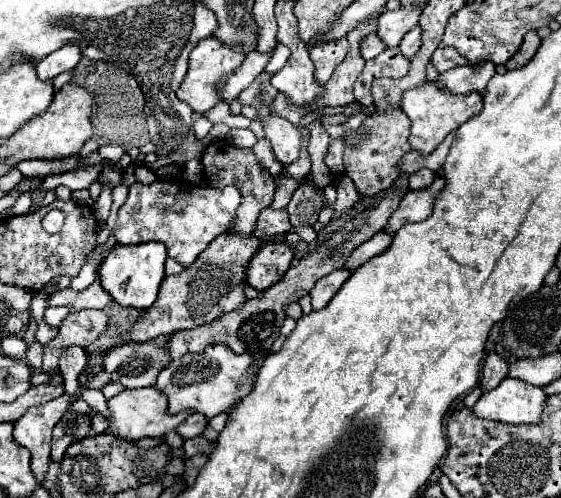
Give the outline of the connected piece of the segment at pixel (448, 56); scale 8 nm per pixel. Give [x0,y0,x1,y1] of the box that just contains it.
[432,48,468,72]

